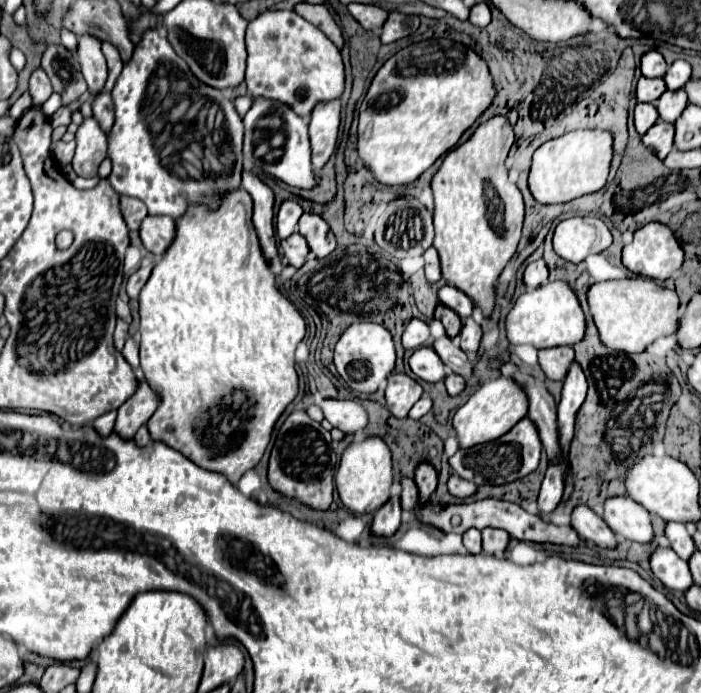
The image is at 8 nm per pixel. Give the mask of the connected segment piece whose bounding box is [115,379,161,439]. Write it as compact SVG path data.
M139 379L133 397L129 397L117 411L115 431L121 437L131 439L137 433L137 429L153 415L159 401L161 397L157 395L157 391L153 391L153 387L147 385L147 379Z

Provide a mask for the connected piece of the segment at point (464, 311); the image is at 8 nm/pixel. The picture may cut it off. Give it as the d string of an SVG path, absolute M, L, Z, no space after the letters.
M445 285L445 287L439 289L439 301L443 305L451 307L461 319L467 319L473 313L473 309L475 309L473 301L461 289L457 289L453 285Z

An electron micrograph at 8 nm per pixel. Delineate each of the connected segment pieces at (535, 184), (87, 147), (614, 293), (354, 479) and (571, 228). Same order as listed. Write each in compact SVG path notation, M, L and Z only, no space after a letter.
M587 129L587 133L571 131L543 143L535 151L529 171L529 191L535 197L535 201L543 205L567 203L605 187L613 153L611 145L613 145L611 133L601 129Z
M85 117L75 133L77 149L73 169L81 177L95 177L99 163L107 157L107 139L101 125L93 117Z
M645 277L595 283L587 291L587 303L601 343L615 351L639 353L655 339L663 335L673 335L677 331L679 299L675 291L665 289Z
M369 435L361 441L351 441L343 453L335 475L337 493L343 501L343 505L355 513L371 513L379 509L391 495L391 451L385 447L383 439L377 439L375 435Z
M571 217L557 225L553 249L569 263L581 263L591 253L601 253L611 245L611 233L597 217Z

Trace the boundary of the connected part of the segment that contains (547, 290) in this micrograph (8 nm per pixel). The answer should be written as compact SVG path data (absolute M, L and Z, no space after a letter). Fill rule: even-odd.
M563 281L543 283L541 287L523 293L505 317L507 341L511 347L533 345L535 349L551 349L559 345L573 345L585 333L585 315L571 287Z

